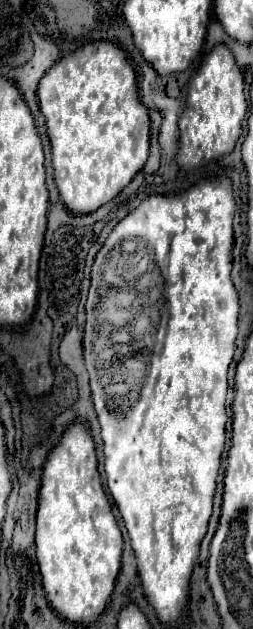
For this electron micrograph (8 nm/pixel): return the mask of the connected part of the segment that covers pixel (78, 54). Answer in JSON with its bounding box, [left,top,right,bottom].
[37,41,149,215]

